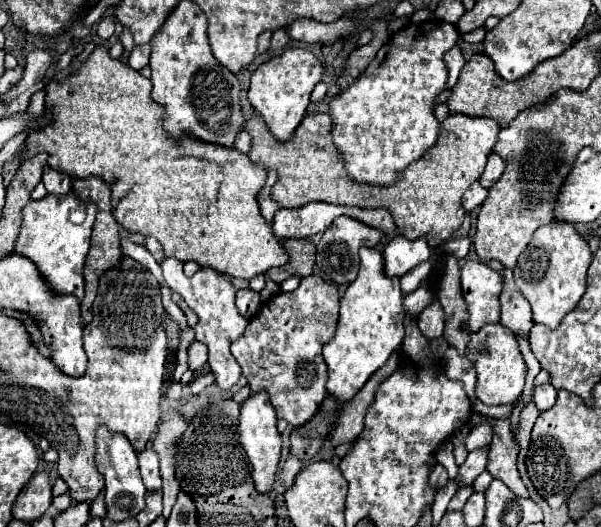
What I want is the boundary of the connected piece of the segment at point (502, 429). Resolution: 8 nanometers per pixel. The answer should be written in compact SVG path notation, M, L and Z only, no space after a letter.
M495 419L492 422L494 435L489 445L488 471L492 477L504 481L516 495L528 497L528 491L524 483L520 481L518 469L516 469L516 457L518 457L518 443L512 435L509 419Z

